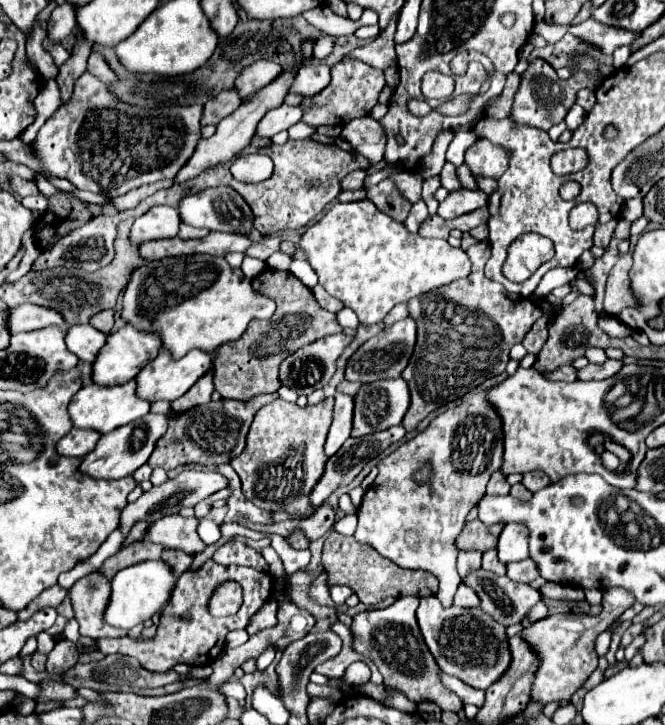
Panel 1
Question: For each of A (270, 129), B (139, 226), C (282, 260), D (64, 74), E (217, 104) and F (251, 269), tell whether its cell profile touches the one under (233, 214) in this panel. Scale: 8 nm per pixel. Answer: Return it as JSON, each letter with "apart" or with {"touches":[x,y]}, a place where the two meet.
{"A":"apart","B":{"touches":[179,215]},"C":"apart","D":"apart","E":"apart","F":"apart"}

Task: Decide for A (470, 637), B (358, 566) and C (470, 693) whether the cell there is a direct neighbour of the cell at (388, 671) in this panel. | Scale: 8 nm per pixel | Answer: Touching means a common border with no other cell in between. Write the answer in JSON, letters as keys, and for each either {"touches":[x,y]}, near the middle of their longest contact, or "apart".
{"A":{"touches":[424,639]},"B":{"touches":[408,595]},"C":{"touches":[449,688]}}

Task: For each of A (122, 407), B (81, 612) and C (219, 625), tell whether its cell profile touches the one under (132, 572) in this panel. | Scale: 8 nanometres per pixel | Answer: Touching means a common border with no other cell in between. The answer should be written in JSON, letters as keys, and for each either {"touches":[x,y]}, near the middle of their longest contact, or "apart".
{"A":"apart","B":{"touches":[104,609]},"C":{"touches":[170,593]}}

